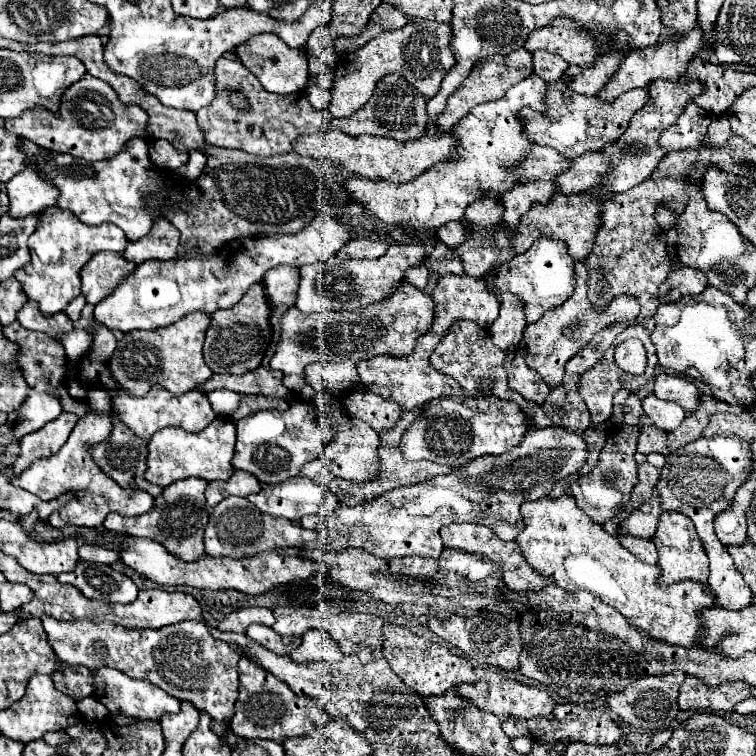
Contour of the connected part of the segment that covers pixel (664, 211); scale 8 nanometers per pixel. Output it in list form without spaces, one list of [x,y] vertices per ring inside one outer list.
[[[661,204],[661,206],[655,210],[655,220],[657,220],[657,224],[659,224],[659,226],[663,226],[665,230],[669,230],[669,228],[673,228],[673,226],[675,226],[677,214],[675,214],[675,212],[671,212],[671,208],[669,208],[669,206]]]

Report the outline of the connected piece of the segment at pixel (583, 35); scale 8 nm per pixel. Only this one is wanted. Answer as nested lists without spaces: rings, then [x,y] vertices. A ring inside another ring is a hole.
[[[555,18],[549,26],[533,30],[525,42],[525,48],[529,52],[545,50],[563,56],[563,60],[577,66],[591,66],[597,58],[593,36],[567,18]]]

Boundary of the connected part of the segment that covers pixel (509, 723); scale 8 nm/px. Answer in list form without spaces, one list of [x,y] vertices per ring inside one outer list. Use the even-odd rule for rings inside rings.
[[[505,720],[501,726],[503,726],[503,732],[509,738],[519,738],[519,736],[527,736],[529,734],[527,720]]]

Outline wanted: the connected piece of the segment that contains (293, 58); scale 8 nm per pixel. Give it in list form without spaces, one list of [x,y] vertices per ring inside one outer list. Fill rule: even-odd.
[[[255,34],[247,42],[239,44],[235,48],[237,58],[241,60],[243,66],[251,68],[251,72],[257,76],[257,80],[263,84],[265,90],[275,92],[275,94],[291,94],[291,92],[301,92],[305,90],[309,82],[309,72],[307,72],[307,54],[305,50],[289,48],[279,36],[275,34]]]

